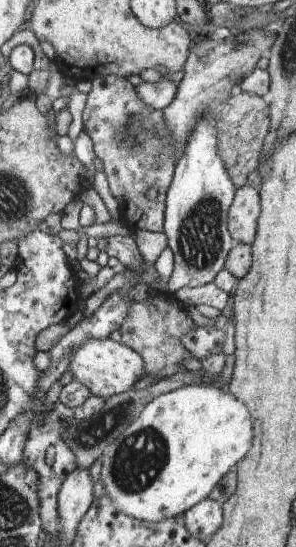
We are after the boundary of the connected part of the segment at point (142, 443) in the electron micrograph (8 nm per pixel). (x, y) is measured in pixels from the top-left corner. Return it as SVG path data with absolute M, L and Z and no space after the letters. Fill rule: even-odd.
M209 384L183 385L177 390L158 396L106 448L102 459L101 480L105 494L115 502L117 509L129 516L159 522L179 516L207 498L213 487L239 462L253 446L253 419L250 411L228 390Z

